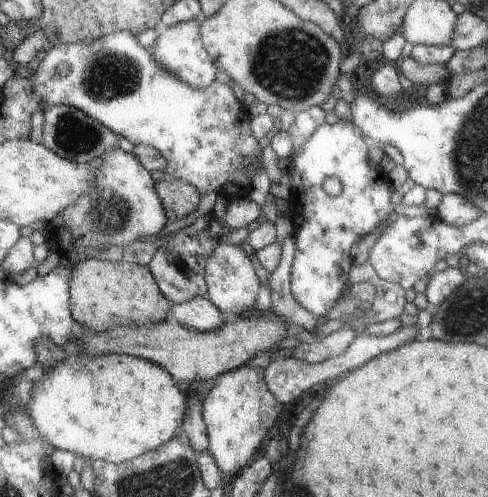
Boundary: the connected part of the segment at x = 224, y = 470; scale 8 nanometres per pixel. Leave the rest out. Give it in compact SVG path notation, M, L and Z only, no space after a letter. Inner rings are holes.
M245 364L217 375L215 385L209 388L202 400L202 419L207 437L206 451L213 457L214 463L222 475L236 475L255 458L259 446L262 444L263 436L270 429L270 426L273 426L281 412L286 409L286 406L277 402L267 390L262 372L261 367L251 368Z

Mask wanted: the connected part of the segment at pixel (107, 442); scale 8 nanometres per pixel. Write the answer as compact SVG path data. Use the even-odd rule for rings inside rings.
M75 354L75 356L67 356L67 360L61 360L59 366L51 368L47 374L43 372L43 376L39 380L35 380L29 387L29 398L26 402L26 412L30 416L30 422L35 428L35 433L43 437L53 449L69 450L78 458L89 458L93 460L103 460L104 463L125 462L125 460L131 460L133 456L139 456L139 454L145 454L147 450L155 448L160 444L166 443L179 429L181 419L185 410L185 396L179 392L175 380L159 366L147 362L147 360L139 360L139 358L133 358L133 356L119 356L119 354L105 354L105 356L89 356L89 354Z

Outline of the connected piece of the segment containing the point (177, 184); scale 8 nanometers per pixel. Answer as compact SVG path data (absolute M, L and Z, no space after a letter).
M173 178L159 179L154 189L169 223L193 212L200 195L190 184Z

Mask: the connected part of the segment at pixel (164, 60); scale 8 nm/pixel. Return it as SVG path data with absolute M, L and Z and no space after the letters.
M193 17L174 24L172 27L167 27L148 46L152 59L164 71L171 73L176 79L194 89L207 88L215 79L215 73L218 71L200 41L199 25L202 23L200 20L201 17Z

